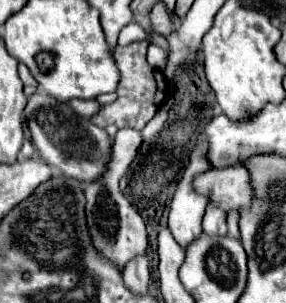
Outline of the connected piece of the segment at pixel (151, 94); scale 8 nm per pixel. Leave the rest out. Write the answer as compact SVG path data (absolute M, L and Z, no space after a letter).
M146 40L130 42L128 46L116 48L114 60L116 60L116 66L120 70L120 86L116 88L118 100L100 106L100 110L92 118L88 118L94 126L106 128L106 126L114 124L116 128L142 130L146 126L146 122L158 112L160 104L168 96L168 84L166 84L166 78L146 62L146 48L148 48Z

